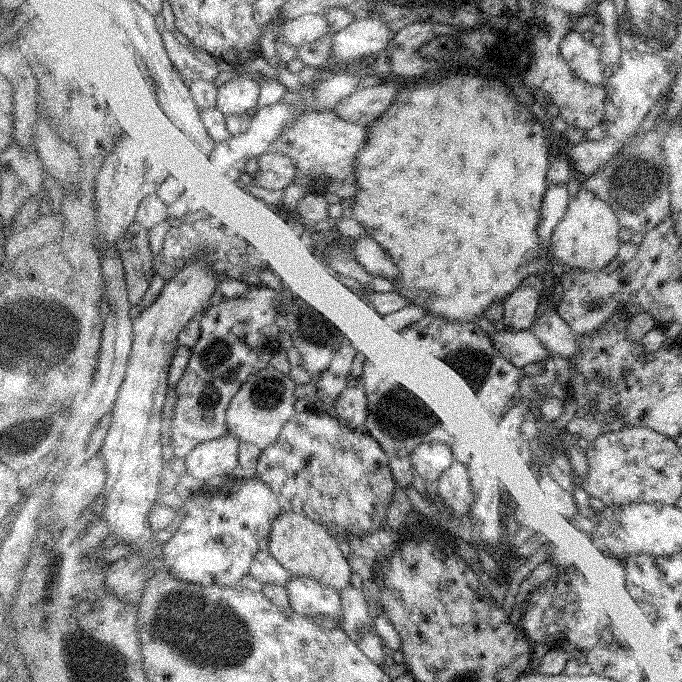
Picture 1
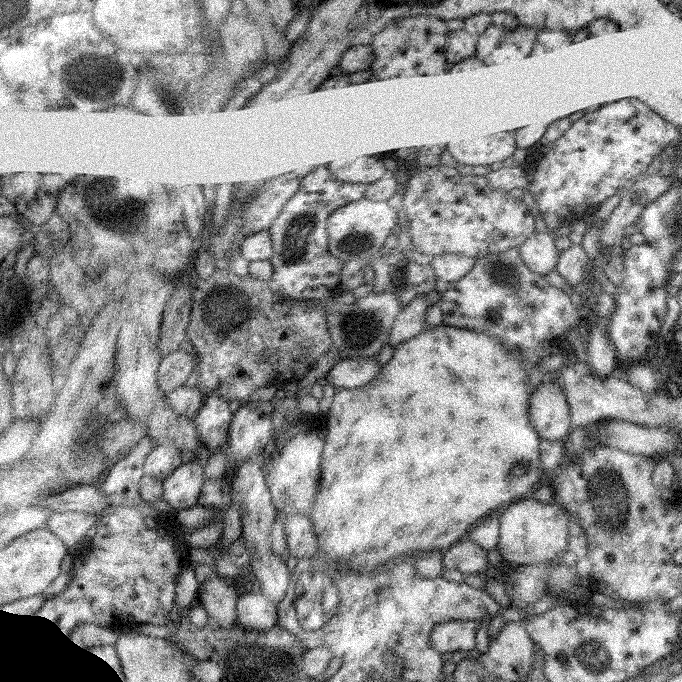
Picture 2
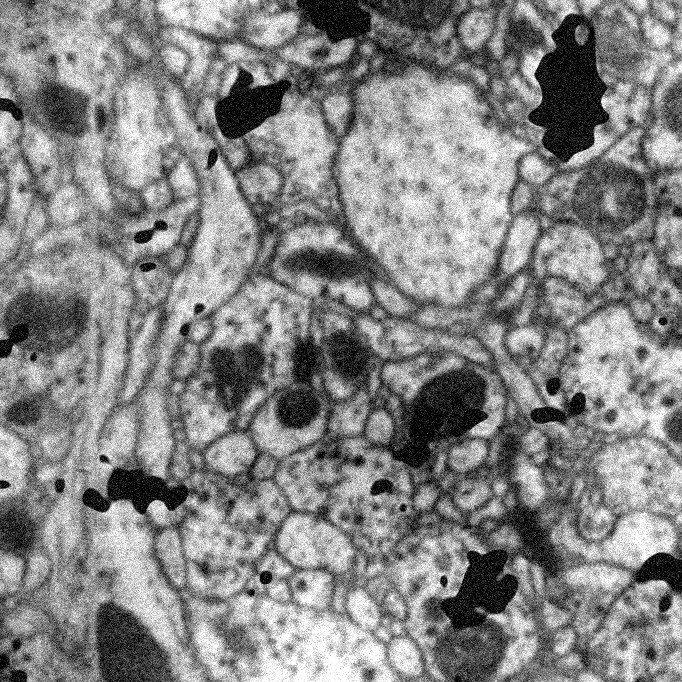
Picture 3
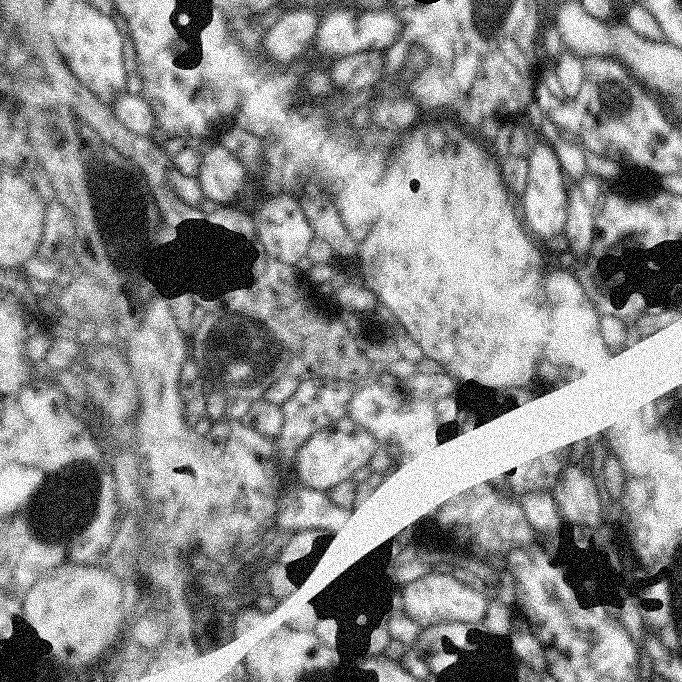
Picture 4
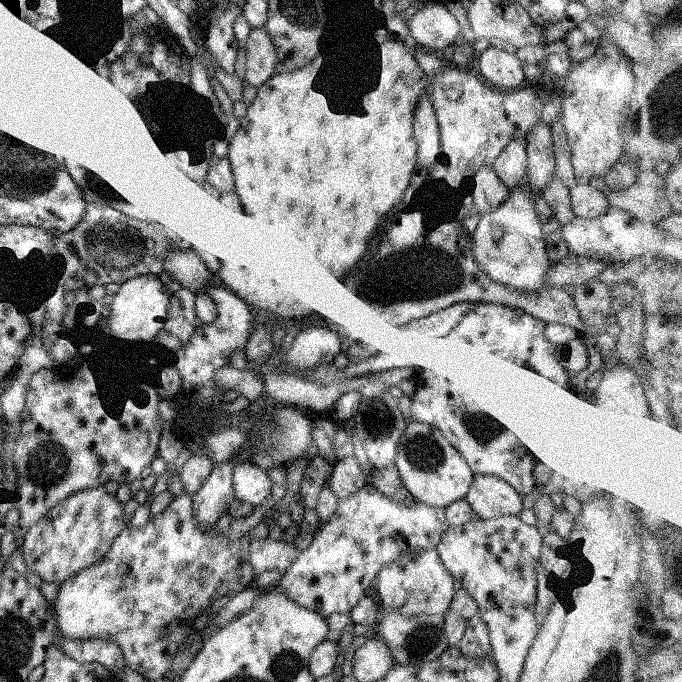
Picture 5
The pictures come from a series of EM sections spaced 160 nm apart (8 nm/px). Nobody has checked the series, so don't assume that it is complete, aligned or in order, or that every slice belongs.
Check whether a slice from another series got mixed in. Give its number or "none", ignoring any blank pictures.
none

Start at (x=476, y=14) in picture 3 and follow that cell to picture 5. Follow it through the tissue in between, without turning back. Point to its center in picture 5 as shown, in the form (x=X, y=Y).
(x=259, y=55)

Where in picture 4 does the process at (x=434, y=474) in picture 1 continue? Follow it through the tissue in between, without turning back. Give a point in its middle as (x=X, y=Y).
(x=543, y=511)

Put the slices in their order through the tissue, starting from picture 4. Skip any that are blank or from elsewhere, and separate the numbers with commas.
4, 2, 1, 3, 5

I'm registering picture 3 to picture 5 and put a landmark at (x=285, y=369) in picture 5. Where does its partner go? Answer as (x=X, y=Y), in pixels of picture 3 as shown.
(x=443, y=337)

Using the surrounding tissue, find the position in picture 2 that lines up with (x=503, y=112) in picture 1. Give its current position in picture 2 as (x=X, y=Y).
(x=400, y=553)

